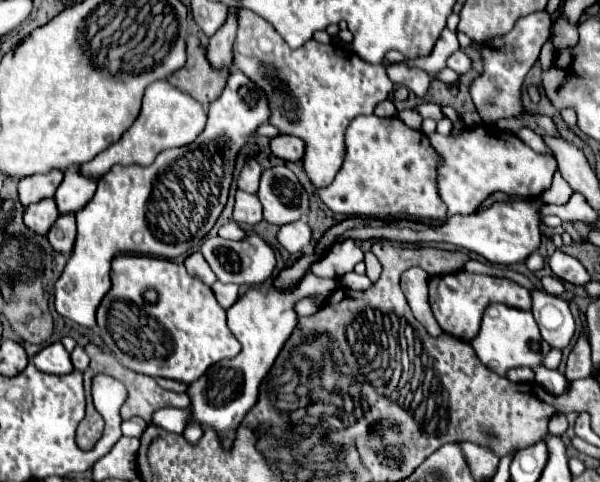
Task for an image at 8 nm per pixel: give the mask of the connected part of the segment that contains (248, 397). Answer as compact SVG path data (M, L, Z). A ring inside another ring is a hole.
M308 273L294 291L280 293L276 289L270 289L268 293L260 293L258 289L246 291L230 309L228 309L228 327L232 335L240 341L242 351L238 357L232 357L228 361L220 361L208 369L200 379L188 385L186 395L190 397L190 415L192 423L202 425L204 429L216 429L216 433L222 439L222 447L226 451L232 451L236 429L240 421L248 415L248 411L258 401L258 389L260 381L268 375L274 359L278 357L284 341L294 331L298 317L292 311L292 305L308 295L318 295L318 291L334 291L336 281L334 279L320 279L314 273Z

